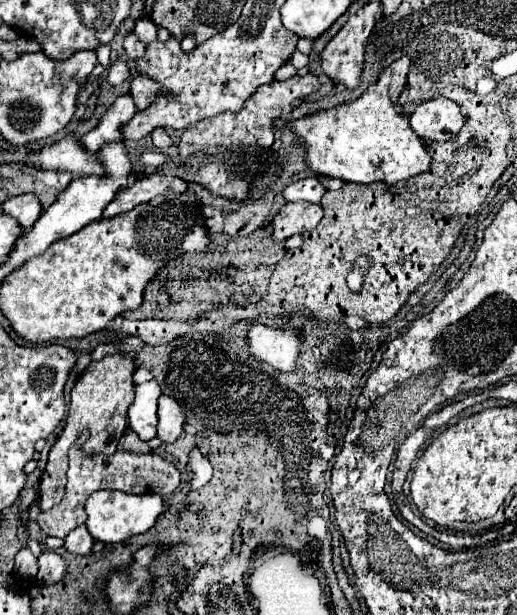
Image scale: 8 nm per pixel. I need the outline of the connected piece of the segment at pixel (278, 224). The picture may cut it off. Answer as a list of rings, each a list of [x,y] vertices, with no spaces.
[[[286,203],[280,213],[272,219],[272,239],[284,241],[292,235],[310,231],[318,225],[324,211],[320,205],[314,203]]]

